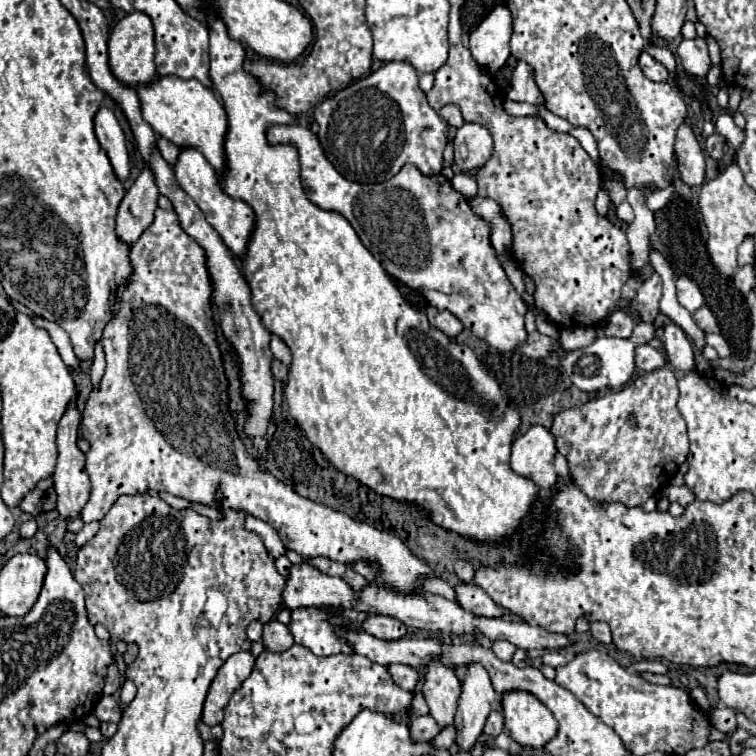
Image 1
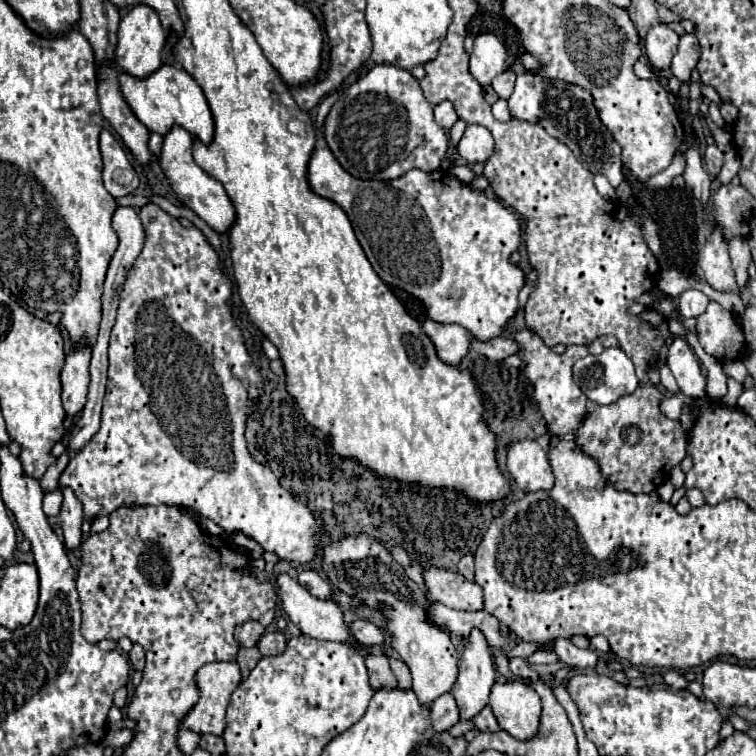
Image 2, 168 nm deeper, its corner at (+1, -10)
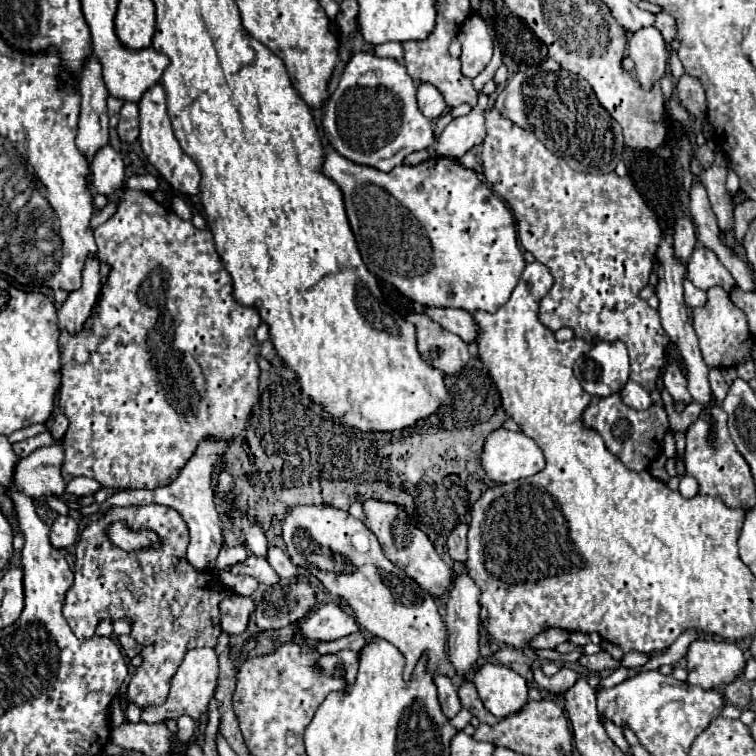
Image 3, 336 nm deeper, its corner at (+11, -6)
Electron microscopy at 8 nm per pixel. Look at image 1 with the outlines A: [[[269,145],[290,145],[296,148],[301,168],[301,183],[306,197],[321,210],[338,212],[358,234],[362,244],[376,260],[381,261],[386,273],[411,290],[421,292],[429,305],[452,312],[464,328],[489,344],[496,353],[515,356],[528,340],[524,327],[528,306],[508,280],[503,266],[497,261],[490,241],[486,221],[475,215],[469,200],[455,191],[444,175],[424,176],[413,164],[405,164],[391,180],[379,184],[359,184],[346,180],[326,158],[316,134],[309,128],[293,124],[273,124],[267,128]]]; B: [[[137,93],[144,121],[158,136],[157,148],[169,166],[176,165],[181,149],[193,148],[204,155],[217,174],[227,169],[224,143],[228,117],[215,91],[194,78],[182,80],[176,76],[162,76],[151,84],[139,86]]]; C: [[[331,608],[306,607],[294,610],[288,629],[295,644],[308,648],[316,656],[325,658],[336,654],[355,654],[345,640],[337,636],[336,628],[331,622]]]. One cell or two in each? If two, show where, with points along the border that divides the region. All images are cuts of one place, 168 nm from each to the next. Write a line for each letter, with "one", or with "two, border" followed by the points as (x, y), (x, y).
A: one
B: two, border (158, 136), (172, 141), (180, 149)
C: one

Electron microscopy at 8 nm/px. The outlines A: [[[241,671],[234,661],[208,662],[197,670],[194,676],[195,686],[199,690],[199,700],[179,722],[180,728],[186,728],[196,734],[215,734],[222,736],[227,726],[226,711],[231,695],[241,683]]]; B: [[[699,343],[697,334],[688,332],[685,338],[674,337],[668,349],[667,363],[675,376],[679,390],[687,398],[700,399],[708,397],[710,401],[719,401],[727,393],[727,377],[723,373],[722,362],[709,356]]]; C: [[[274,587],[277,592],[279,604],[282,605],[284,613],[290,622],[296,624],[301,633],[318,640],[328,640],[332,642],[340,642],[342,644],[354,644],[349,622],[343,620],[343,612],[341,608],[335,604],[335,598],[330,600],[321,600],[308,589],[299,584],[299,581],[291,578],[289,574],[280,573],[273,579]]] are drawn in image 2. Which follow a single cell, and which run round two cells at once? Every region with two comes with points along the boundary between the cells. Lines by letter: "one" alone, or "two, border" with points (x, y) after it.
A: one
B: two, border (685, 338), (692, 347), (693, 353), (704, 372), (706, 396)
C: one

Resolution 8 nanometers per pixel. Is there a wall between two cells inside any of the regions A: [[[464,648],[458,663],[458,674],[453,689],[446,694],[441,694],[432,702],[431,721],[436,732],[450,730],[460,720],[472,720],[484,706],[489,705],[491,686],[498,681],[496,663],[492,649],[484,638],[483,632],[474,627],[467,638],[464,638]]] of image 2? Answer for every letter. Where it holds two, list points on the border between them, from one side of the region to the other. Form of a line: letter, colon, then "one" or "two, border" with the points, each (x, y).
A: two, border (450, 690), (457, 704), (460, 718)

